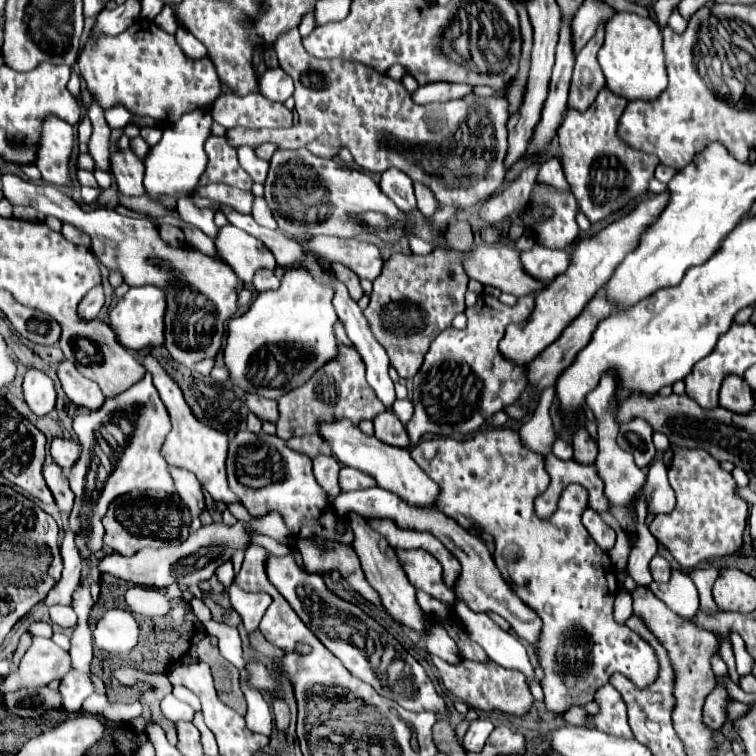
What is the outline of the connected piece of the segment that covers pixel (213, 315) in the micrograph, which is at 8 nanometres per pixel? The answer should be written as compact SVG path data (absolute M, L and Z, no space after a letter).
M2 175L2 195L12 205L34 207L46 217L58 217L62 223L72 223L90 235L94 253L108 269L118 269L128 285L158 285L166 291L166 349L172 359L194 367L204 357L214 357L224 339L226 323L236 313L238 277L224 263L182 247L170 247L158 235L158 229L148 219L130 219L112 209L82 211L78 203L62 195L56 185L30 183L18 175Z

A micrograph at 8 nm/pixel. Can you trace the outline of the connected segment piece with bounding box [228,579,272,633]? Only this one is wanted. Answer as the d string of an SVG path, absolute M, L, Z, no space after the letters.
M235 579L228 589L230 593L230 603L232 603L232 609L236 609L242 617L242 623L246 627L248 633L256 631L258 625L260 625L260 619L264 615L264 611L268 609L270 605L270 595L266 593L248 593L244 589L238 587Z

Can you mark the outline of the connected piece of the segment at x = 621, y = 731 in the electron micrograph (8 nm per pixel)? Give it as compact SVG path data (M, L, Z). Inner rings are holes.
M604 685L602 689L598 689L596 703L600 705L600 713L592 717L596 729L618 737L632 737L626 719L626 705L612 685Z

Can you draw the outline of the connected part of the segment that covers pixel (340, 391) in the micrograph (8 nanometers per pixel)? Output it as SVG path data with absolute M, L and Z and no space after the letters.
M340 345L338 361L330 361L306 385L282 395L278 399L278 409L280 409L280 419L276 423L278 427L276 435L284 441L302 433L316 433L318 421L350 419L358 425L362 419L374 419L376 415L386 411L384 403L376 397L376 393L370 389L364 377L364 365L356 349L344 345Z

